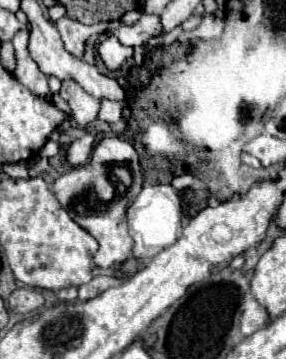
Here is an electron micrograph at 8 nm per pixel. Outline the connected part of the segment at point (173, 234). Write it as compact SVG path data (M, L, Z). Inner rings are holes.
M155 184L155 186L143 186L135 202L127 210L129 220L129 234L135 240L133 256L137 260L151 260L157 252L177 242L181 234L181 200L171 184Z

